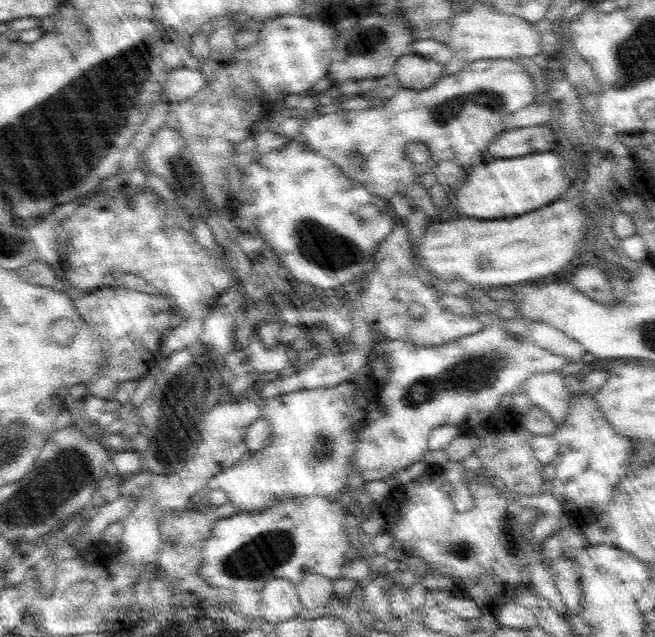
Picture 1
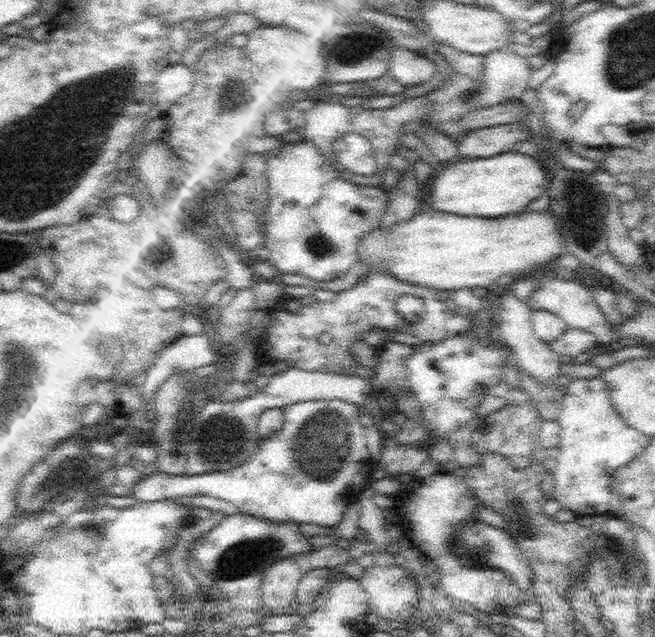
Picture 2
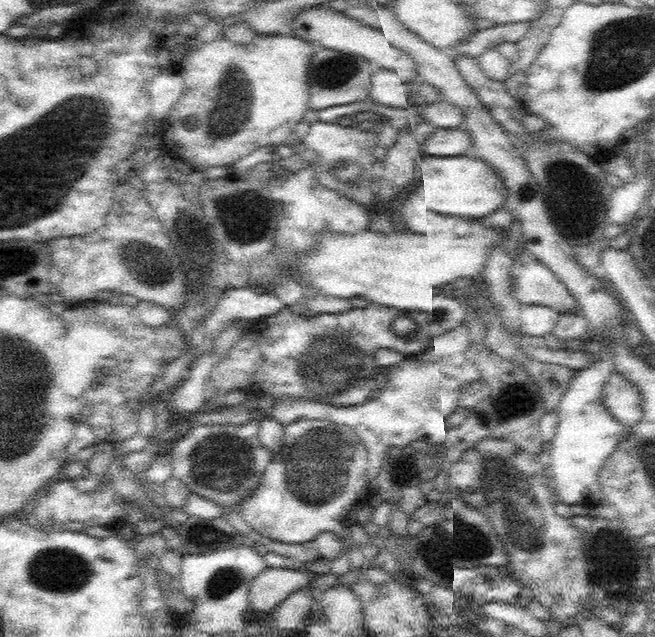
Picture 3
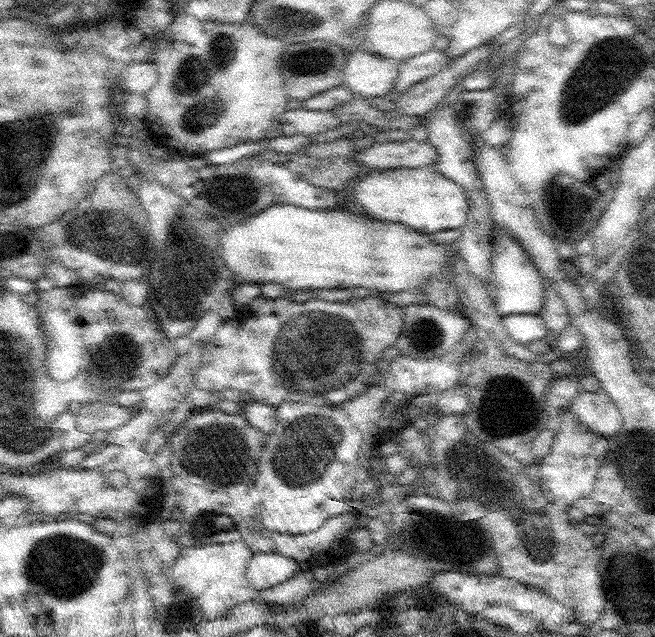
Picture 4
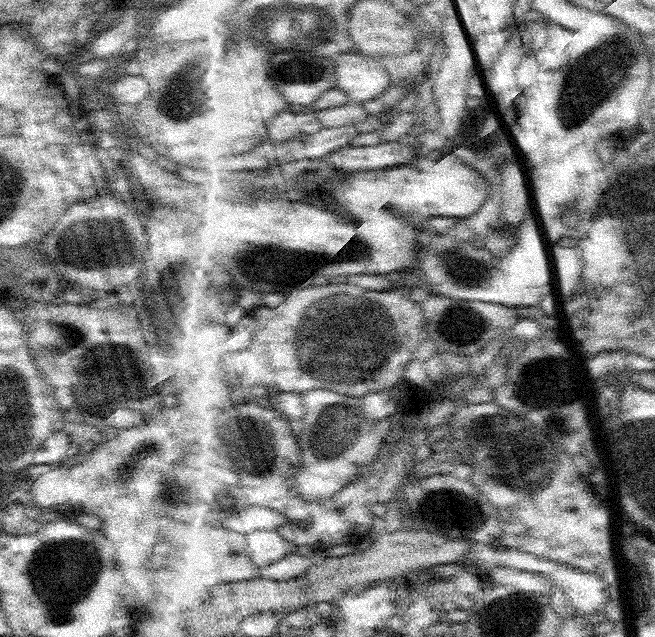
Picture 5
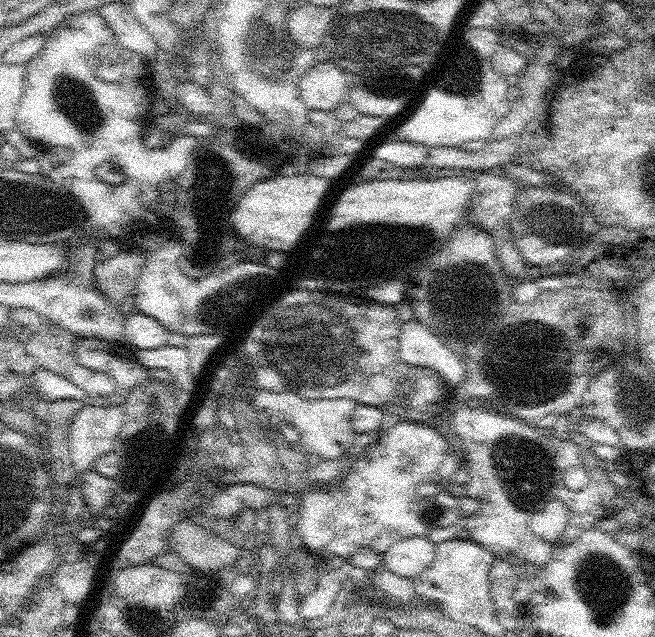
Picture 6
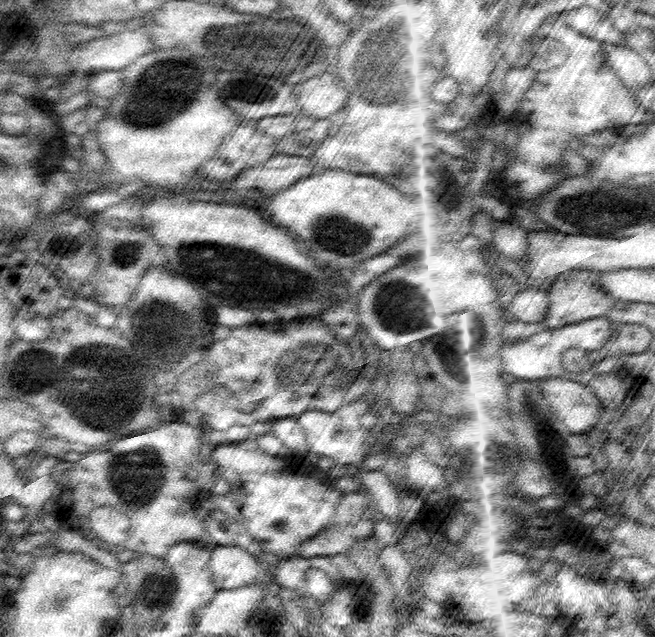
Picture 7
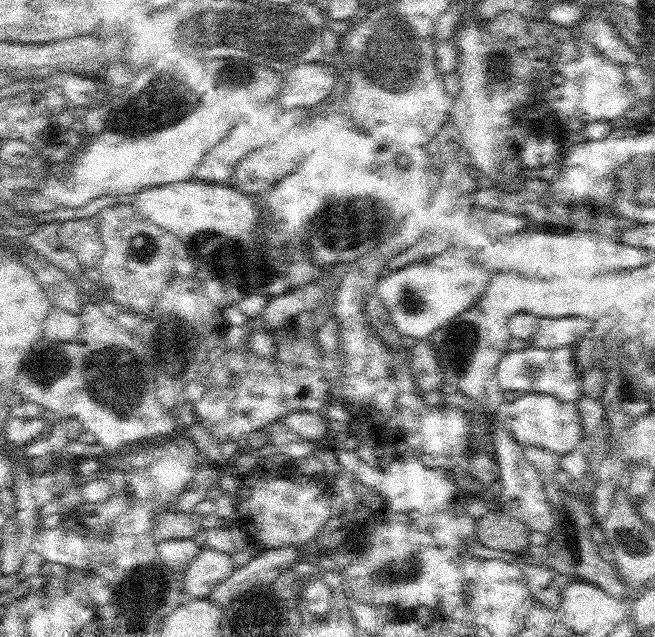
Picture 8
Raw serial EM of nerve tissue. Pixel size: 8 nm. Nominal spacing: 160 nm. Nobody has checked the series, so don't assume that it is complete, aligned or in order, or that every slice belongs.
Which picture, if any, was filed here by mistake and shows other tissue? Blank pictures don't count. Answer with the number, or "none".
none

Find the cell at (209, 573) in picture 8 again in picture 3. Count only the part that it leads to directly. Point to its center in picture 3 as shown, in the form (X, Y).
(272, 587)

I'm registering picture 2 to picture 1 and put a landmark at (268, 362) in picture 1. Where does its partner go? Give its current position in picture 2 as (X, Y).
(273, 355)

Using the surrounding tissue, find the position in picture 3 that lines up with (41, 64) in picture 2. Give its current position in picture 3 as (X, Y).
(47, 70)

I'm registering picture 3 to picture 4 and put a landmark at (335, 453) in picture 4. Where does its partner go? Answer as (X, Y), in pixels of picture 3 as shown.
(346, 467)

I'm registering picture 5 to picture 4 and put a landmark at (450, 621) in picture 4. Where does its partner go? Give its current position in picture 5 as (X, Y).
(465, 601)

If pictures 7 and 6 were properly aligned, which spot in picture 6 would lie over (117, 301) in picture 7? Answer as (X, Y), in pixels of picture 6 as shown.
(516, 281)

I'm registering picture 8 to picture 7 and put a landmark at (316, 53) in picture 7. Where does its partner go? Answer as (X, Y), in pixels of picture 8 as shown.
(320, 35)

